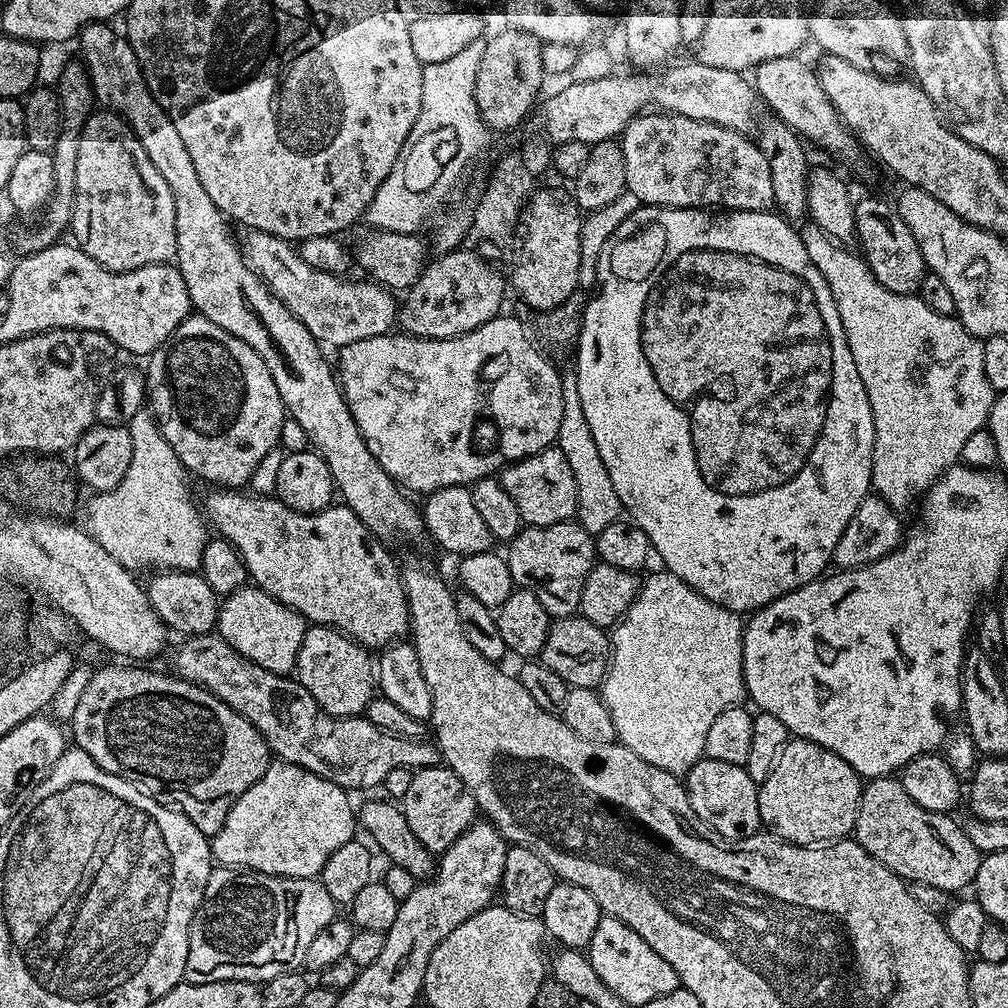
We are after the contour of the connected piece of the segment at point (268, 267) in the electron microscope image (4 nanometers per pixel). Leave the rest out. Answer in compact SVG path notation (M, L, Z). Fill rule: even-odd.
M245 231L242 236L242 251L248 265L264 279L264 284L288 307L302 324L310 330L310 334L322 346L328 344L333 350L345 348L350 342L358 342L362 338L381 336L391 333L398 320L398 300L393 293L382 284L364 280L348 280L344 276L335 276L322 270L314 270L314 266L306 266L302 262L299 251L289 241L265 232Z

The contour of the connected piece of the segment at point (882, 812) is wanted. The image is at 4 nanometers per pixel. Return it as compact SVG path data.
M895 775L877 776L869 779L863 785L860 794L860 805L856 815L856 827L854 839L861 844L878 862L882 862L895 876L901 880L911 883L926 883L927 886L934 886L940 890L956 894L959 888L964 888L975 881L978 874L978 866L982 859L982 853L966 838L963 827L952 821L951 815L942 812L931 812L922 810L906 790L902 790L899 779Z

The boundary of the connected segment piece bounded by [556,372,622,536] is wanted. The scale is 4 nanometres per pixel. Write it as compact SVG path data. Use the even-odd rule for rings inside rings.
M564 372L560 375L562 382L562 421L556 435L556 446L566 455L566 462L574 473L575 485L578 486L578 506L576 518L581 526L593 536L600 533L611 522L619 519L622 514L620 499L610 474L606 471L605 462L598 454L590 424L582 409L581 394L578 392L578 376L575 372Z

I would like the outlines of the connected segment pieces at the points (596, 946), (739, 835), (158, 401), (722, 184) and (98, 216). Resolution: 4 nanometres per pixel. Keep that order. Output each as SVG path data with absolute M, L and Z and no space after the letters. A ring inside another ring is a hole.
M604 914L598 922L598 930L594 930L594 938L586 949L588 960L594 971L622 998L629 1006L643 1006L646 1002L654 1002L654 998L662 998L662 994L670 994L681 987L678 974L674 974L674 966L662 958L662 954L650 950L650 942L646 942L630 926L626 926L618 918Z
M701 758L686 773L686 787L690 806L694 806L694 814L698 814L700 821L707 824L717 837L735 842L761 831L758 786L743 767L739 768L730 762Z
M189 315L174 334L151 353L146 367L146 400L160 432L170 442L174 454L193 477L201 476L224 490L247 485L266 450L277 447L286 419L284 403L266 370L266 362L246 342L234 338L222 326L214 326L205 316Z
M649 111L647 114L635 116L626 126L619 141L620 149L626 158L626 189L640 200L641 205L654 208L703 208L705 210L735 210L738 212L767 212L775 205L774 185L770 182L770 166L766 163L766 154L762 154L759 143L743 132L735 132L726 126L707 124L704 120L691 120L685 116L669 114L667 112Z
M93 111L82 126L71 232L76 247L111 272L129 272L176 259L174 194L128 121L115 112Z

